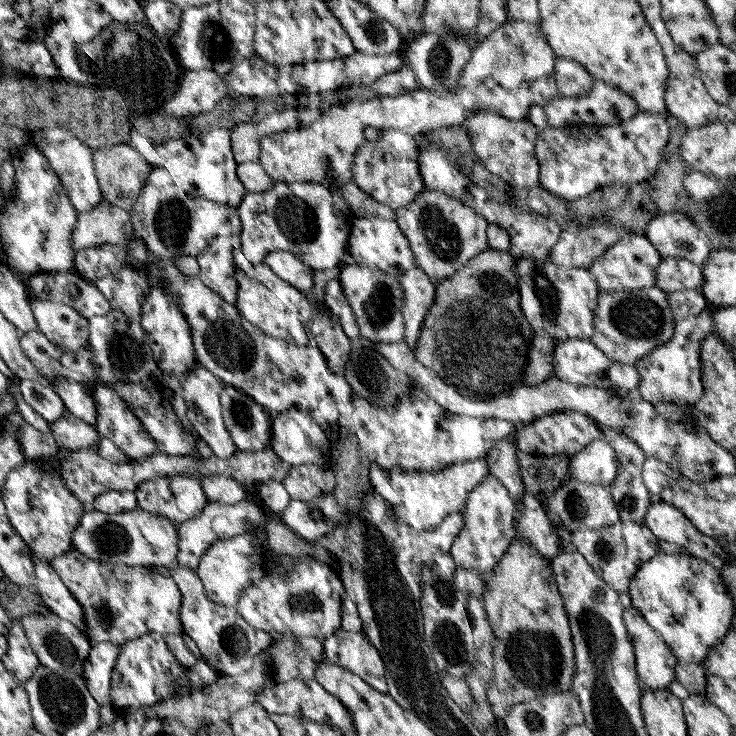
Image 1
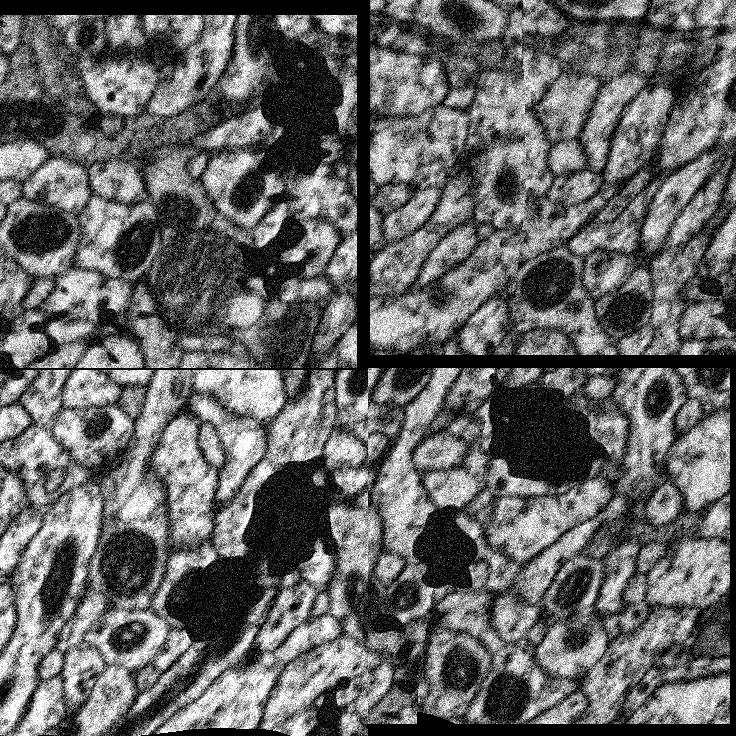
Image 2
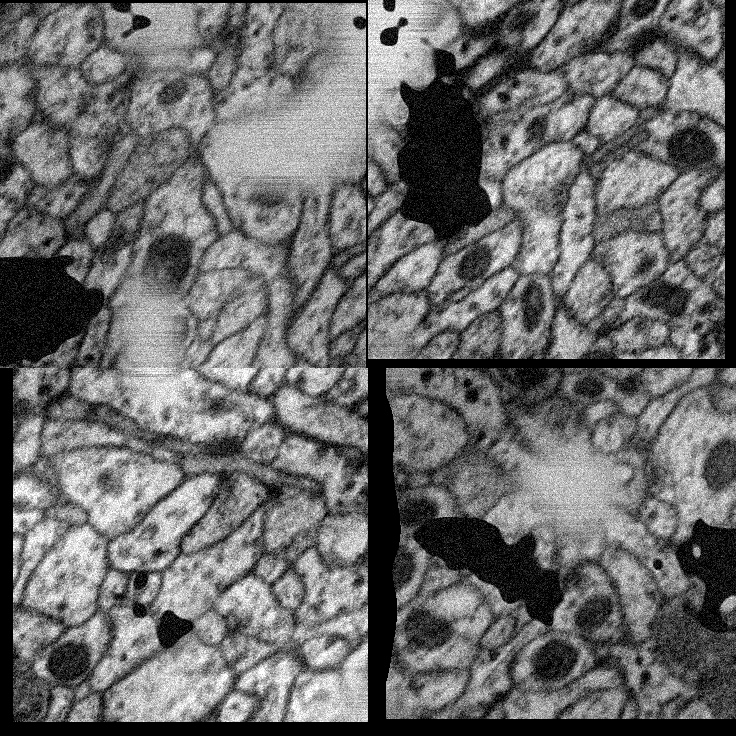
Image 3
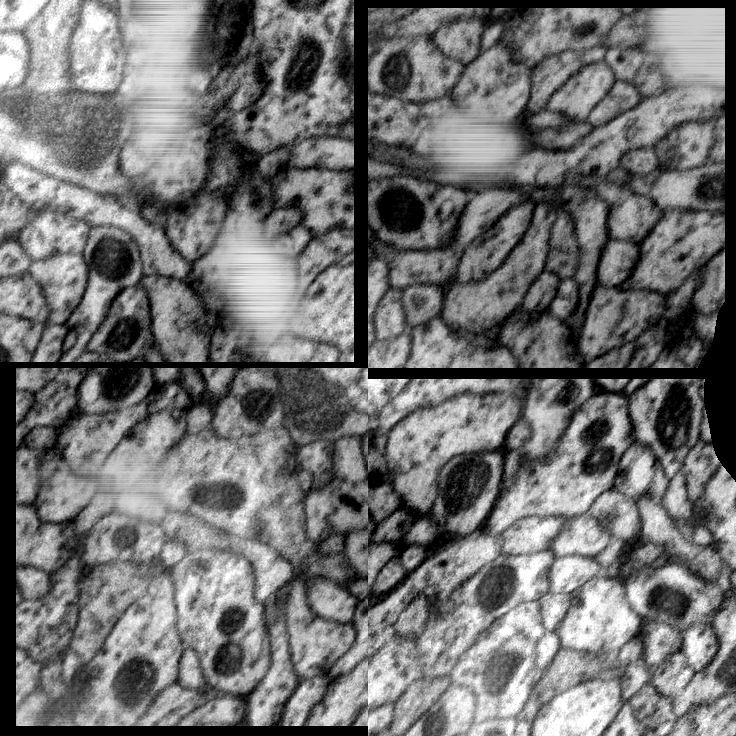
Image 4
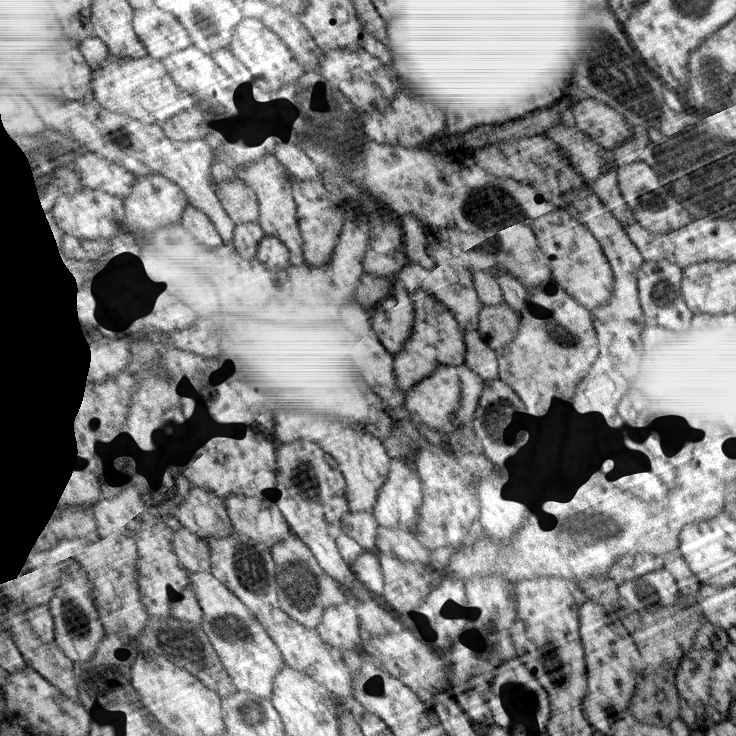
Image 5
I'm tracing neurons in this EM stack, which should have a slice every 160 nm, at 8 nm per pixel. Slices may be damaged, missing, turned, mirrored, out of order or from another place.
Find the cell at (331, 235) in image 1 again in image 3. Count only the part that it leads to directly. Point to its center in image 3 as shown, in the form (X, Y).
(155, 545)

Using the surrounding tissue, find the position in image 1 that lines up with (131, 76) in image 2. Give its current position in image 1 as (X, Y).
(564, 150)

